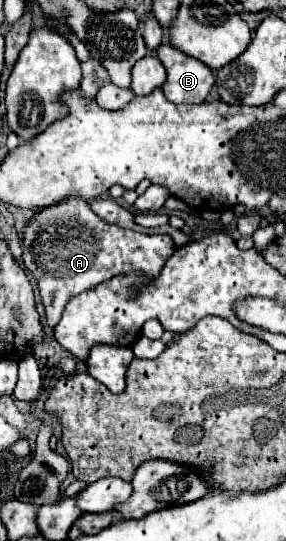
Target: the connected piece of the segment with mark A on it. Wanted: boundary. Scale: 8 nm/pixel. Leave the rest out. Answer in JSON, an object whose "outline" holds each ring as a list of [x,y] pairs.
{"outline":[[[70,197],[32,217],[24,229],[22,249],[24,263],[38,283],[46,321],[50,327],[56,327],[66,299],[74,293],[96,287],[114,275],[142,273],[148,279],[156,279],[168,257],[174,253],[174,243],[168,235],[144,235],[110,225],[102,221],[84,199]]]}

